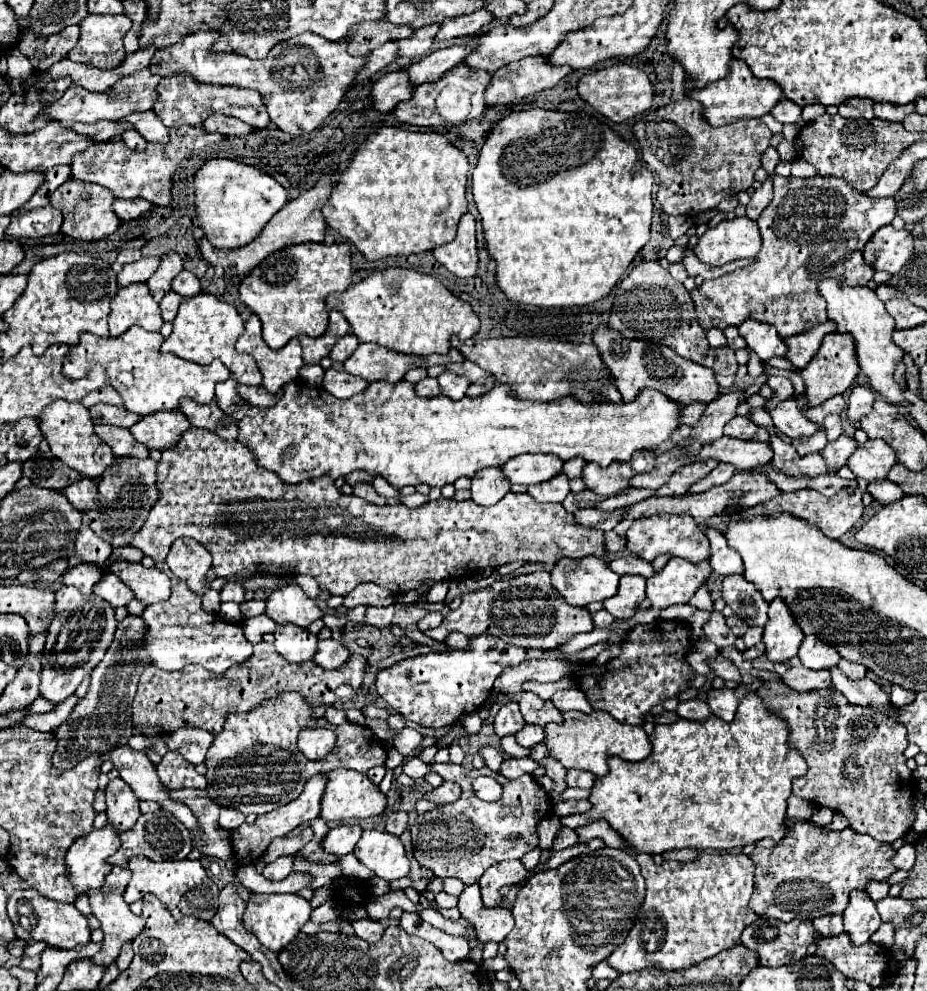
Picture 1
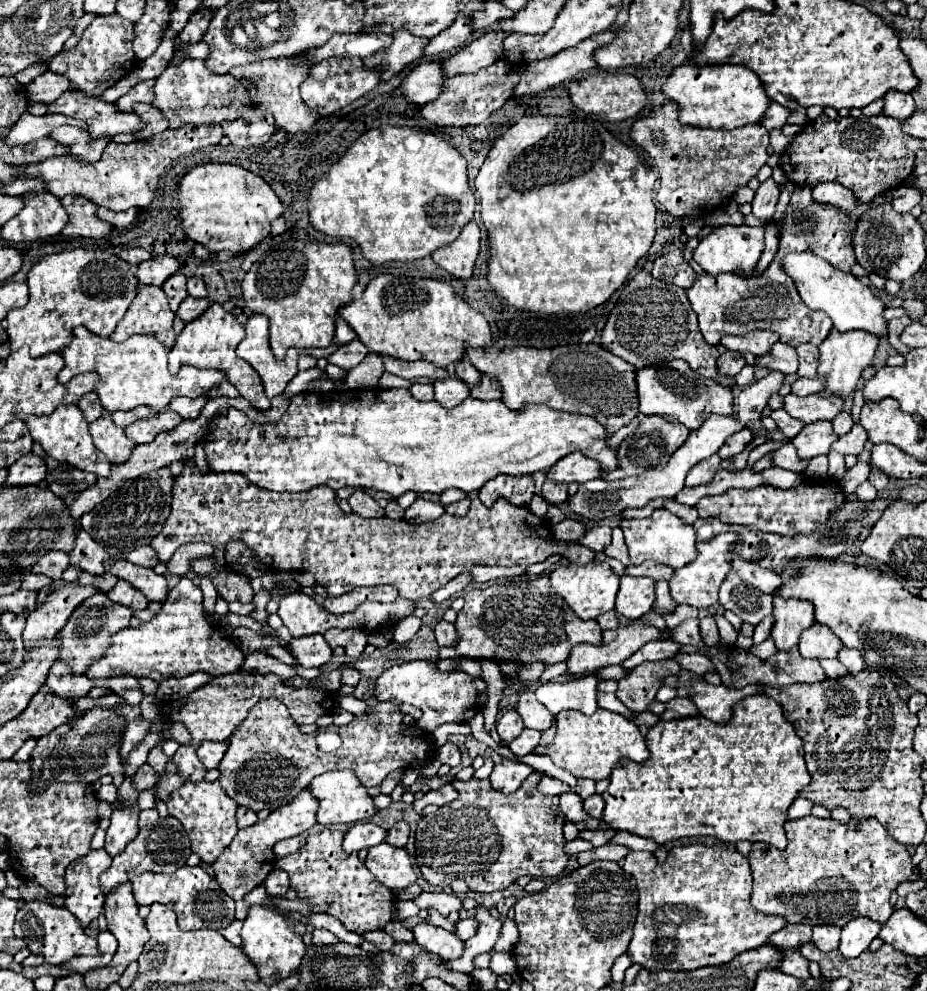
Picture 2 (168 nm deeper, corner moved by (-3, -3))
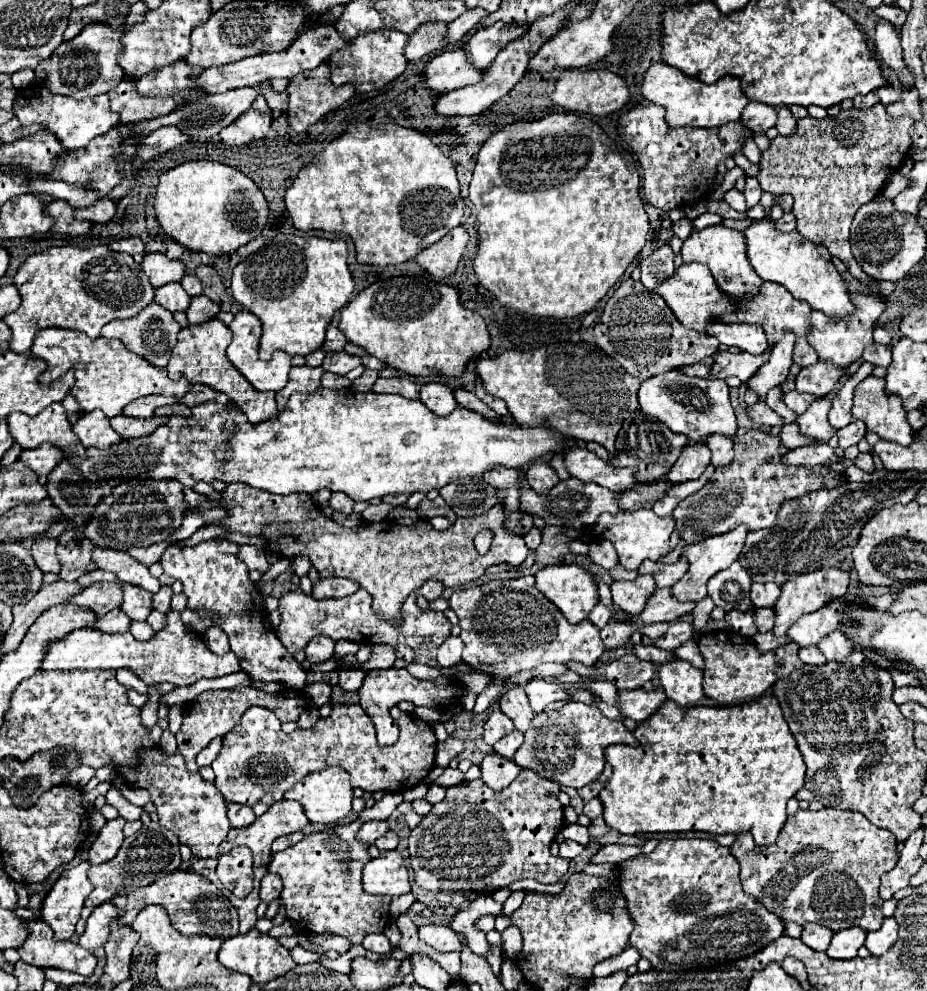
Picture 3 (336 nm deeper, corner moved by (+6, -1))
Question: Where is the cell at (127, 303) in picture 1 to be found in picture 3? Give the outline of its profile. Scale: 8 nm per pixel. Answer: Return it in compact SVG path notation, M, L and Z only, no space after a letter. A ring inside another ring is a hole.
M152 302L148 308L144 308L144 312L140 312L136 318L132 320L112 320L110 324L106 324L102 328L102 336L104 338L118 338L130 352L142 356L144 360L148 360L152 366L156 368L166 368L172 348L176 346L176 338L180 332L180 324L174 320L172 312L160 308L156 302Z

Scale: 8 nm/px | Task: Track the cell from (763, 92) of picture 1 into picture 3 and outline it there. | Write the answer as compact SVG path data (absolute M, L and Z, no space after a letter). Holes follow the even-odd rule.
M664 62L652 64L642 82L642 96L652 104L666 108L668 126L694 126L694 128L716 128L728 122L738 122L748 98L740 90L740 82L734 76L724 76L714 84L704 84L696 78L684 76L680 70L666 66Z

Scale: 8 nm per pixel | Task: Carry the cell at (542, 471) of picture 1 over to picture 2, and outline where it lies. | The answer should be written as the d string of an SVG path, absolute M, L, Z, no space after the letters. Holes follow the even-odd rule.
M567 454L561 458L553 468L545 472L545 480L559 482L559 484L571 484L571 482L587 482L599 476L599 462L593 462L585 458L583 454Z

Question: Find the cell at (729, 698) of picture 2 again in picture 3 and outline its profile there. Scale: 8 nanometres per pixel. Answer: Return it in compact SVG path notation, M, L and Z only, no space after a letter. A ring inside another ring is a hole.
M672 656L670 662L658 666L658 678L666 696L680 706L692 706L704 698L702 670L678 656Z

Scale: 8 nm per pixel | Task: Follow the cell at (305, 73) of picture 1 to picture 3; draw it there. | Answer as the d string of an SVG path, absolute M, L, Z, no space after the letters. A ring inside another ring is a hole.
M260 84L260 92L266 96L268 106L270 106L272 110L286 112L286 108L288 108L288 94L284 94L284 96L276 96L276 92L272 92L272 90L268 88L268 84Z

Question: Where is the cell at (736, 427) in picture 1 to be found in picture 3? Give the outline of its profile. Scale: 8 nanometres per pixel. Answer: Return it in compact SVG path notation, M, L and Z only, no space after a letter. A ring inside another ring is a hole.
M710 436L708 438L708 448L712 452L712 464L716 468L730 464L732 458L734 458L732 440L726 440L726 436Z

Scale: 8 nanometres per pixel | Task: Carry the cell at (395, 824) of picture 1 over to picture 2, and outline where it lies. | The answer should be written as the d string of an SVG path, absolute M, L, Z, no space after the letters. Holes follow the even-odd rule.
M399 820L399 822L387 832L385 842L391 844L391 846L405 846L405 844L407 844L407 838L409 838L409 824L407 824L405 820Z

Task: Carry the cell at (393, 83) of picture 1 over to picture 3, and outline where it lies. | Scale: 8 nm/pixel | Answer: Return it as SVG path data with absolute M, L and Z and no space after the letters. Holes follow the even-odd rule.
M464 48L444 52L434 56L424 70L426 84L432 92L446 94L456 88L464 88L482 80L482 70L468 62L468 52Z

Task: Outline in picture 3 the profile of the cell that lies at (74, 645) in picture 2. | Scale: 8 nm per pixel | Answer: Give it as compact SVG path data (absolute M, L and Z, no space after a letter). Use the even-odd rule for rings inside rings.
M116 608L116 610L108 612L106 616L98 618L98 622L92 628L100 628L104 632L128 632L130 630L130 622L132 620L120 608Z

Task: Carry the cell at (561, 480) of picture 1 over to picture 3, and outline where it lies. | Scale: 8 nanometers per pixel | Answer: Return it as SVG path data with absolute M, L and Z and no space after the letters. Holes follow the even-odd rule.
M538 462L538 464L530 464L530 466L532 468L526 470L526 480L536 492L546 492L548 488L552 488L558 482L558 474L554 472L554 468L550 464Z

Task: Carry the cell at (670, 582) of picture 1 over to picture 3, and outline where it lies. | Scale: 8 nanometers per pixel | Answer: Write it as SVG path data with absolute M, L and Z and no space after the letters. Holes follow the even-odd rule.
M740 524L740 526L736 526L732 532L726 532L724 536L712 536L712 538L700 542L700 544L686 546L686 548L684 548L684 558L688 560L690 568L688 568L688 572L684 574L684 578L672 586L674 596L676 596L678 600L684 600L684 602L688 602L688 600L696 600L696 602L702 600L702 598L706 596L706 580L712 578L712 574L716 574L718 570L728 568L728 566L740 556L748 532L750 532L748 526L746 526L746 524Z

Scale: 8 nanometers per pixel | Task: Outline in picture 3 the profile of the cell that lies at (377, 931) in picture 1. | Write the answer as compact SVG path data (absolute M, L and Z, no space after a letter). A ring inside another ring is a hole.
M372 934L372 936L364 938L362 946L370 952L376 952L376 954L388 954L392 950L392 944L384 934Z

